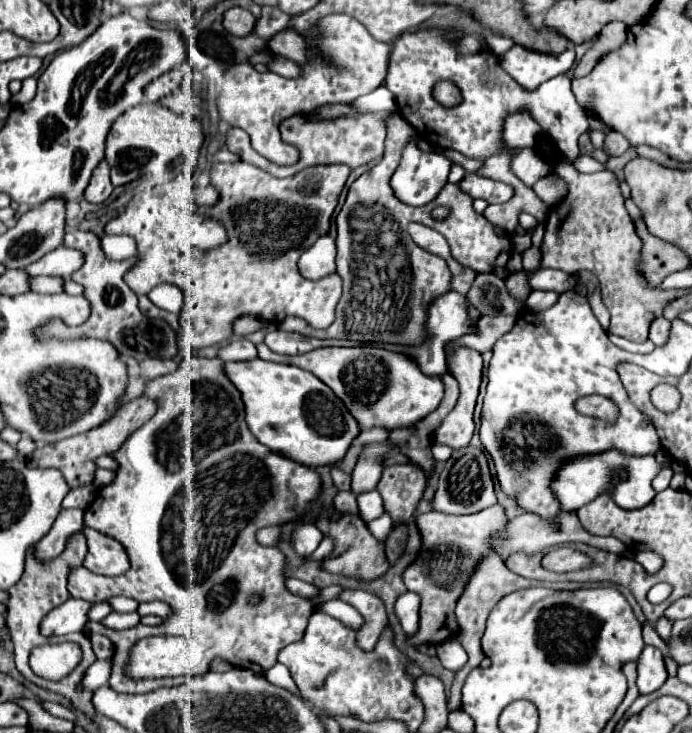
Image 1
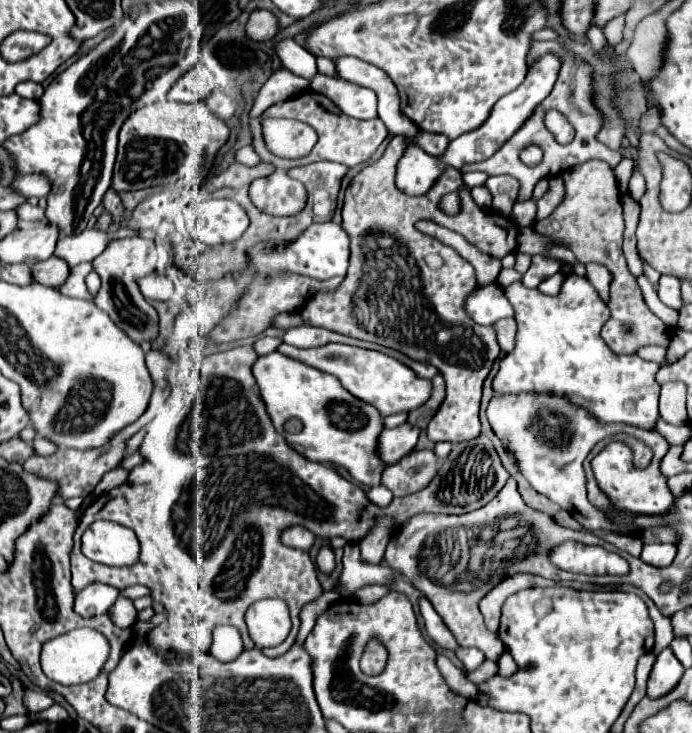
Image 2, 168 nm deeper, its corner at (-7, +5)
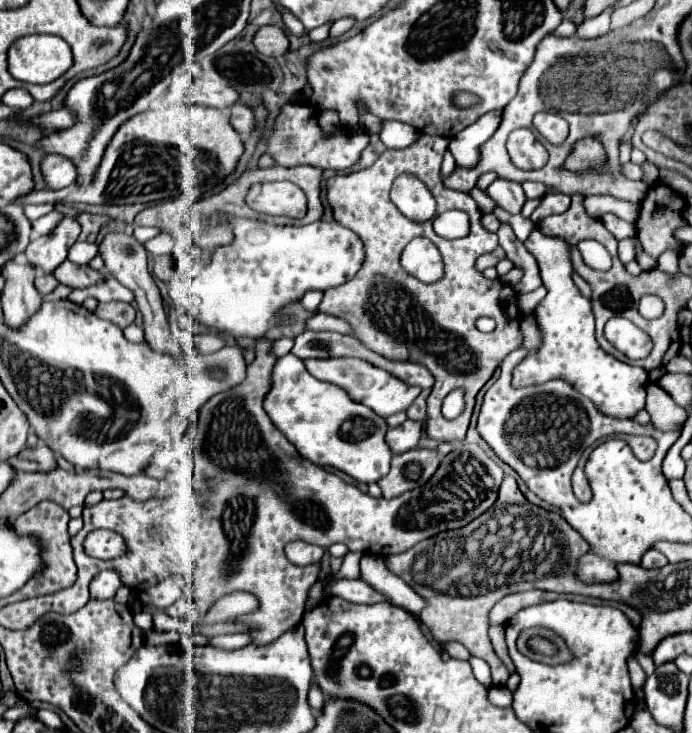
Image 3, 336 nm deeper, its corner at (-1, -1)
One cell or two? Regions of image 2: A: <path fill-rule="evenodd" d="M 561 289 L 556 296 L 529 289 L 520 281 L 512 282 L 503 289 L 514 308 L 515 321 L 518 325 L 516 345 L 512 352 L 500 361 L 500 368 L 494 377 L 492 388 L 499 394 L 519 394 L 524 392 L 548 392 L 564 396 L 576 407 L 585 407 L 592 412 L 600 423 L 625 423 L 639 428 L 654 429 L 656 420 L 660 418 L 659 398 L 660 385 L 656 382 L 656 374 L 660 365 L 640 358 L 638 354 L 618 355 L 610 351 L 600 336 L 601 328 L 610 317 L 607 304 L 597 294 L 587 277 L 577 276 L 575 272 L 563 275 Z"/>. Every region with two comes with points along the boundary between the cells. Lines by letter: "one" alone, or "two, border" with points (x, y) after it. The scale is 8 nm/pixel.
A: one

